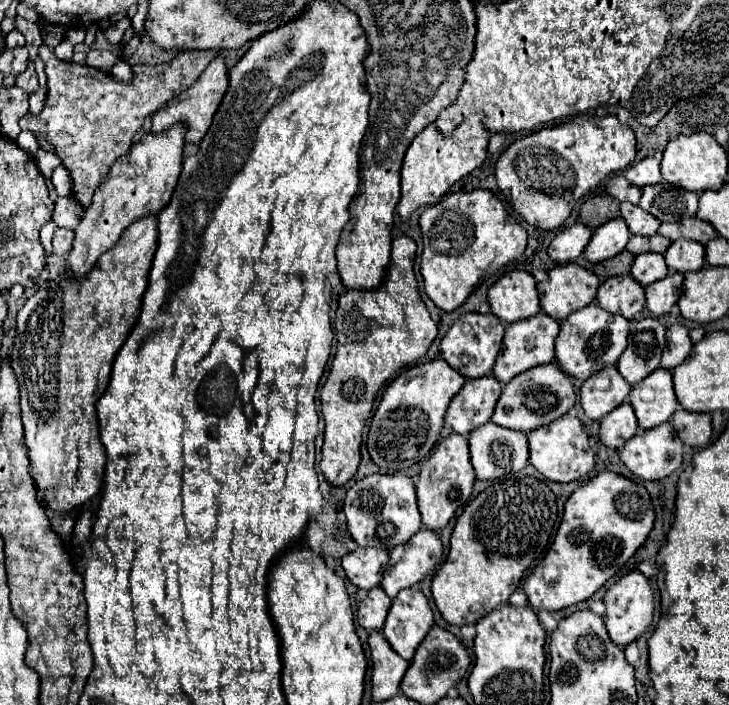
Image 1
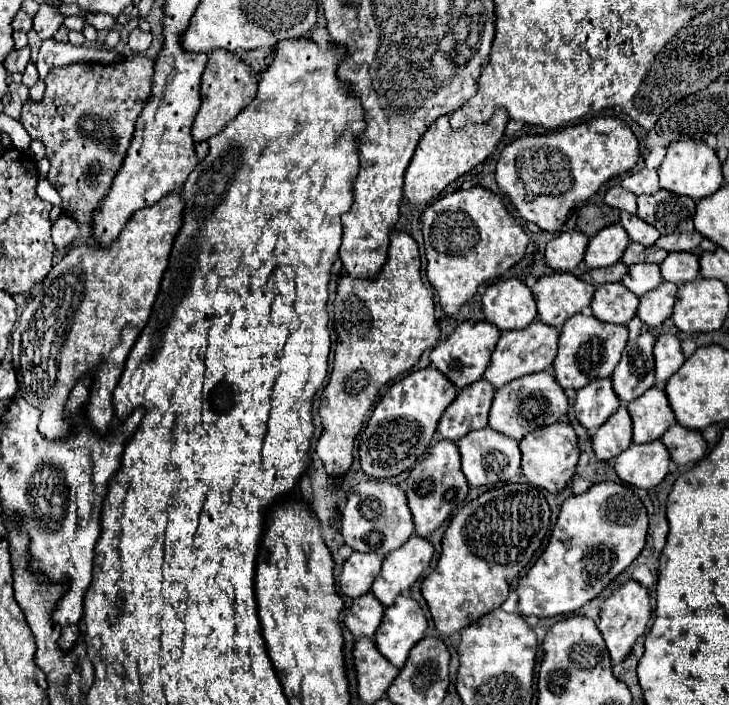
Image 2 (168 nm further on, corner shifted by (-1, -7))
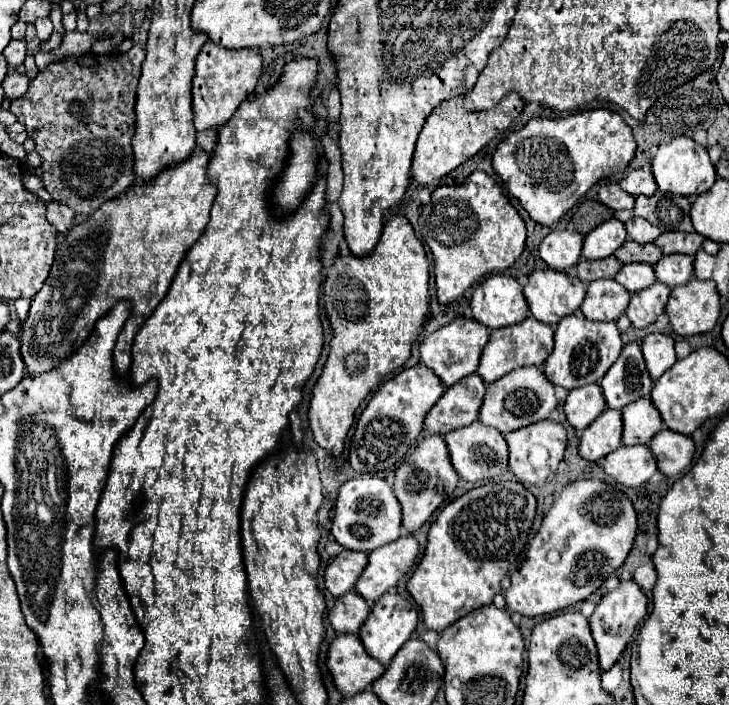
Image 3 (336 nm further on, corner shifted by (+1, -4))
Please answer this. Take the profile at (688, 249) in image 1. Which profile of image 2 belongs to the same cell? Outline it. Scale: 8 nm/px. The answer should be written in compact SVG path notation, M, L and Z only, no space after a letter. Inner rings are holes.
M669 253L661 263L661 277L675 285L683 285L699 277L699 257L691 253Z

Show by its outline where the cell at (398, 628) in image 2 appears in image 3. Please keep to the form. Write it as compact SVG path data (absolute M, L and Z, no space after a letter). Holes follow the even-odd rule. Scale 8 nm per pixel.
M387 592L373 606L373 610L371 610L365 626L361 626L361 630L359 630L359 638L361 638L363 646L365 646L365 650L373 658L377 658L383 666L389 666L391 660L393 660L393 656L401 650L401 646L417 630L417 622L419 622L419 612L415 610L415 606L411 602L407 602L403 596L399 596L395 592Z

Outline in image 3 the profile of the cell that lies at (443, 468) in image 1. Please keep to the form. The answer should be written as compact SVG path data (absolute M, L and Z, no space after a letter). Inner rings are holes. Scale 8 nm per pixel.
M433 434L423 438L421 444L411 454L407 454L405 460L401 460L395 470L393 492L403 508L403 528L407 532L419 530L441 504L453 500L457 482L459 476L457 472L453 472L453 464L449 460L449 450L443 436Z

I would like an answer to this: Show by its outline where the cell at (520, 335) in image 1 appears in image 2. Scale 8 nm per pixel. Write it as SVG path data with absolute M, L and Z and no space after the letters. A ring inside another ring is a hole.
M535 319L525 329L503 331L501 339L497 341L497 347L493 351L491 363L489 363L483 377L493 387L503 387L505 383L517 379L517 377L537 373L537 371L545 371L547 367L551 367L551 363L553 363L553 359L557 355L557 341L559 341L559 331L555 327L551 327L551 325L541 323L539 319Z

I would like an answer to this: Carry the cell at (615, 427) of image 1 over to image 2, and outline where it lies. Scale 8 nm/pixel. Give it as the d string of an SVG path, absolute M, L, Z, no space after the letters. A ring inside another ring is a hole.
M621 405L593 435L591 445L601 461L611 461L631 445L631 417L625 405Z

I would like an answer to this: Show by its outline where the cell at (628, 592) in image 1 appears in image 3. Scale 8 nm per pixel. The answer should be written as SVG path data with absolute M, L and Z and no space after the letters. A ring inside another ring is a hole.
M635 580L621 582L619 588L607 592L601 598L601 602L597 604L593 616L589 618L591 634L593 634L595 644L597 644L597 650L599 650L601 670L609 670L617 662L617 658L621 656L621 652L629 644L635 628L643 622L645 616L647 616L647 596L643 594L643 590L637 586Z

